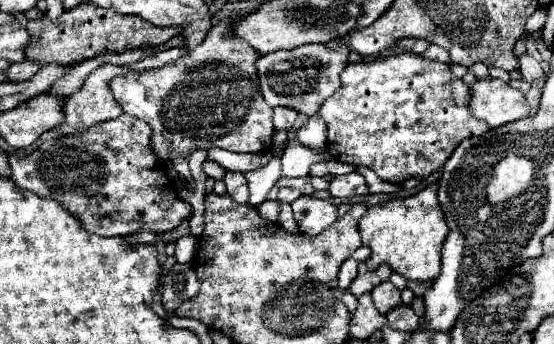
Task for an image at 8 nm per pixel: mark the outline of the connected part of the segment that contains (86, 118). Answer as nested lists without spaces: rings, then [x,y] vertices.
[[[102,65],[102,67],[94,69],[86,77],[80,91],[70,95],[64,105],[66,119],[64,119],[62,127],[58,127],[62,131],[62,135],[74,135],[74,133],[88,129],[94,123],[120,117],[122,107],[110,91],[110,81],[112,81],[112,77],[116,77],[128,69],[132,69],[132,67]]]

